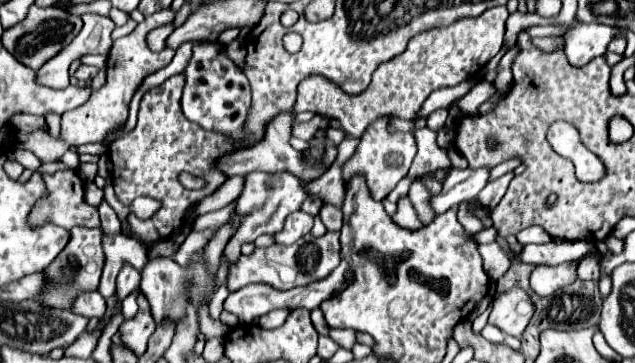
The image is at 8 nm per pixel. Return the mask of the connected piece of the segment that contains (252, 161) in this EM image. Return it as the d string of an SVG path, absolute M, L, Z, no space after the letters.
M291 114L277 116L275 120L269 122L269 126L267 126L267 136L263 138L263 142L255 144L253 148L239 150L239 152L235 152L235 154L227 154L227 156L219 158L217 168L219 168L221 172L225 172L229 178L231 178L231 176L245 176L245 174L249 174L249 172L291 172L291 174L299 177L302 182L316 180L333 164L338 150L329 142L325 154L323 154L323 159L317 164L309 164L302 152L295 150L295 148L289 144L289 140L291 140L292 136L291 122Z

